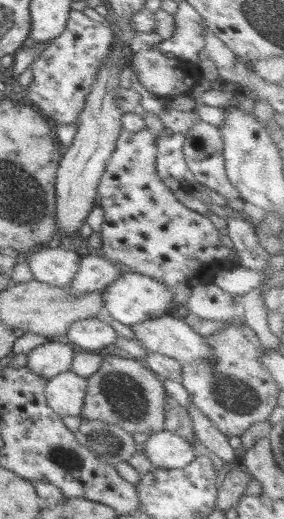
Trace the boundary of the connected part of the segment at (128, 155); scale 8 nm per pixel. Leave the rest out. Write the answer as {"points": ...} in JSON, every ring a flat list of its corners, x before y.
{"points":[[146,127,134,133,121,129,114,153,97,188,103,210,102,256,122,267,123,271,140,273,170,287,174,298,168,314,184,307,192,289,212,284,215,273,236,266,236,250,220,242,218,229,204,214,185,207,159,179,155,135]]}

